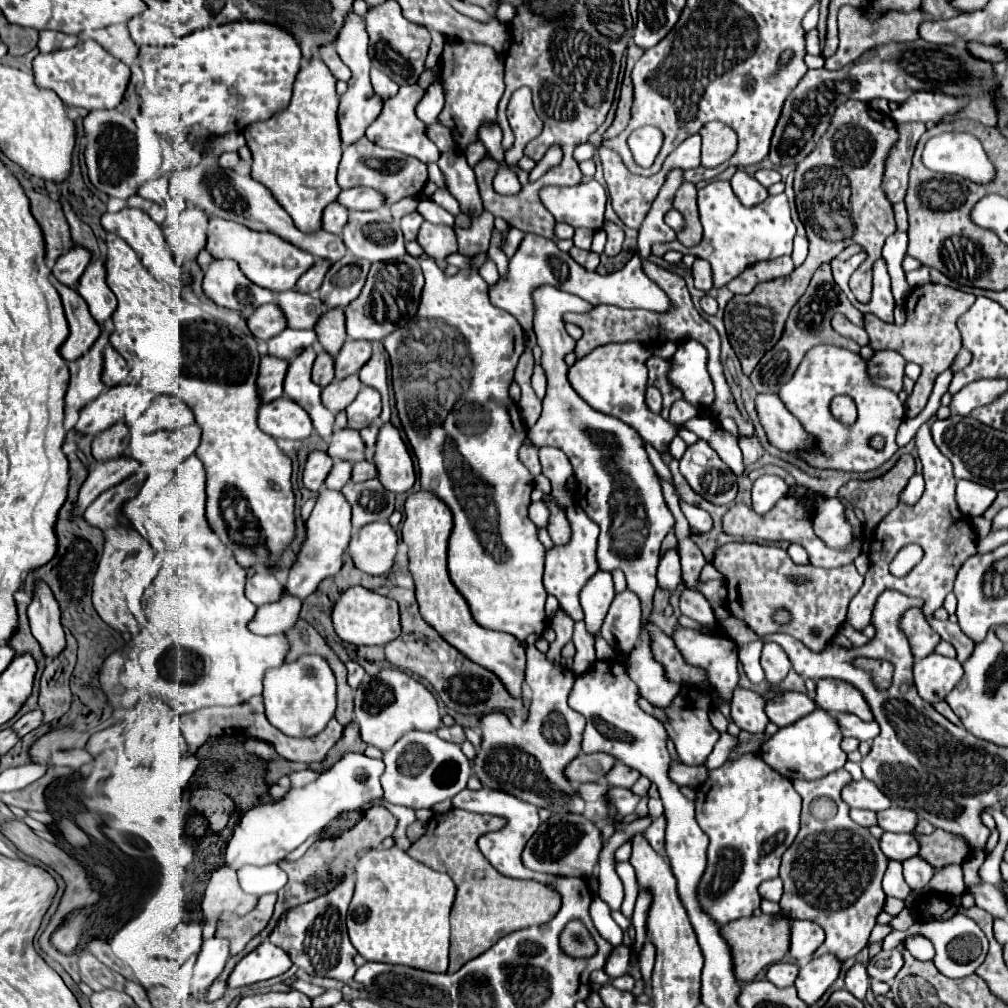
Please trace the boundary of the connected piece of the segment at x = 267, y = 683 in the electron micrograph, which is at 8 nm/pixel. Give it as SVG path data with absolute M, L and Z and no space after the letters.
M302 656L296 662L268 670L264 678L266 718L286 736L316 736L326 728L336 710L336 680L328 662L320 656Z

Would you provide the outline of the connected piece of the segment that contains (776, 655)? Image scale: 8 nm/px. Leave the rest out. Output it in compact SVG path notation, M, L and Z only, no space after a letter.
M766 644L762 648L760 662L766 672L766 682L770 686L780 686L780 682L786 678L788 670L790 670L790 660L788 660L786 652L778 644Z

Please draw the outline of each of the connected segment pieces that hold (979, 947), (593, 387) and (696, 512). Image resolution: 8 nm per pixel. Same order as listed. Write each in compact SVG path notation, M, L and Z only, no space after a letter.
M954 914L948 920L932 920L932 922L914 922L914 926L910 926L910 930L897 931L889 933L882 941L883 950L891 950L896 948L907 936L920 932L924 938L928 938L934 948L936 948L936 958L934 964L936 968L948 976L948 978L964 978L974 974L974 970L984 962L984 956L988 952L988 940L984 936L984 932L978 928L978 924L970 918L966 918L964 914Z
M622 342L622 344L604 344L594 348L590 354L578 358L570 370L568 378L574 390L598 412L606 412L610 416L620 418L622 422L630 424L644 442L652 444L660 454L668 454L668 446L672 438L678 434L678 426L670 424L668 420L652 414L644 404L646 392L646 360L650 358L650 350L646 350L638 342Z
M680 502L680 508L682 508L682 512L692 528L696 528L700 532L708 532L712 528L712 518L702 508L696 508L696 506L684 504L684 502Z

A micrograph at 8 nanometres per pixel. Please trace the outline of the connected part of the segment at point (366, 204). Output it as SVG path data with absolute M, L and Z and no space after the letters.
M350 188L350 190L342 190L338 194L338 200L342 202L342 206L346 206L350 212L352 210L378 210L382 208L382 196L372 190L372 188Z

